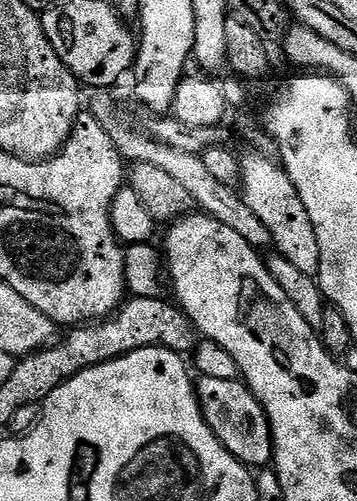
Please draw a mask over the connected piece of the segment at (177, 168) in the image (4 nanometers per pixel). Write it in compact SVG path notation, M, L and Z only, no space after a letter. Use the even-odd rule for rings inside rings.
M97 90L93 95L96 96L92 99L90 113L103 125L106 133L110 133L110 137L114 141L116 151L121 159L127 161L129 164L149 163L158 169L162 169L162 173L170 173L170 177L174 177L181 185L186 185L186 189L190 189L190 197L193 204L203 214L210 215L214 219L222 221L222 225L227 225L229 229L234 229L234 233L246 237L246 241L251 247L265 249L264 247L271 248L273 246L270 229L266 229L266 225L262 225L262 221L258 221L258 216L250 210L250 205L246 205L243 194L237 188L230 185L222 185L222 181L216 180L209 173L206 169L206 161L203 155L186 153L182 149L174 149L165 143L158 143L147 130L139 131L138 128L131 127L116 112L116 103L108 96L111 94L107 90Z

